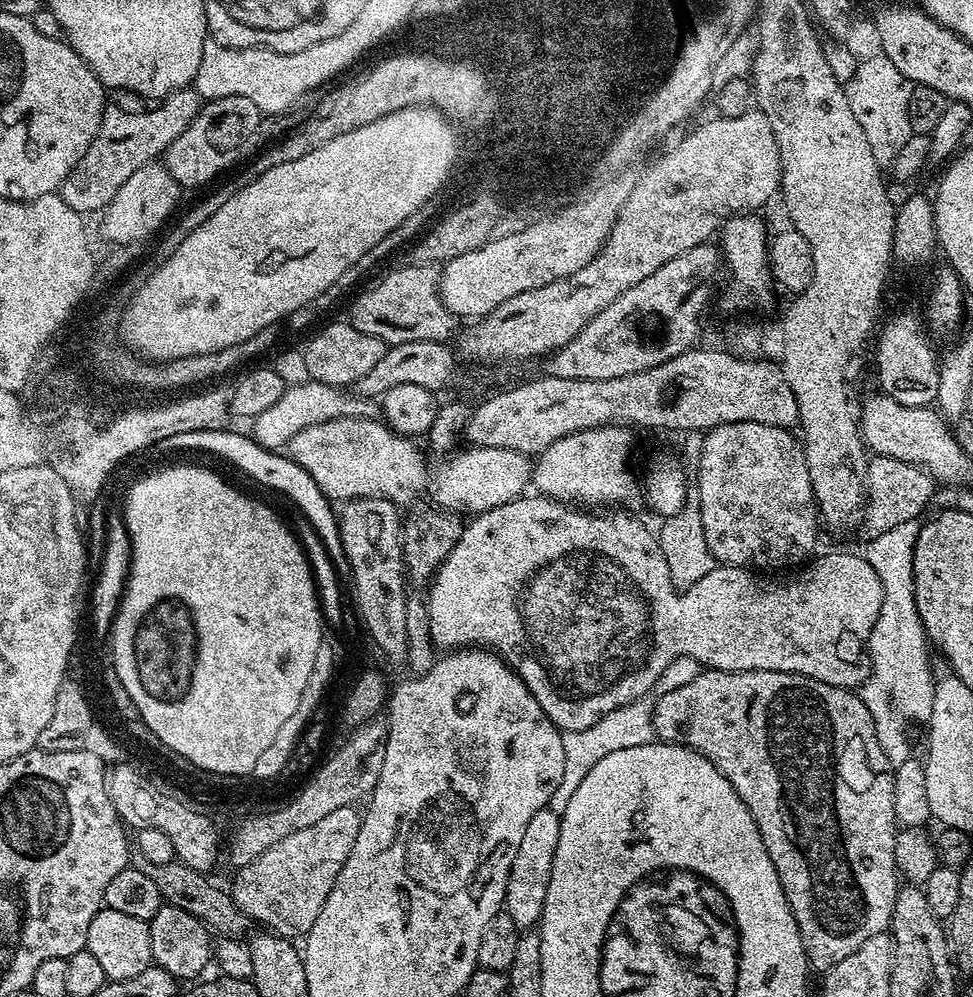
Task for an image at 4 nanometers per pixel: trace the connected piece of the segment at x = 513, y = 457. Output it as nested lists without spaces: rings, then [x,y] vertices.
[[[465,447],[445,462],[436,478],[441,505],[458,514],[479,514],[525,495],[529,487],[533,461],[518,450]]]

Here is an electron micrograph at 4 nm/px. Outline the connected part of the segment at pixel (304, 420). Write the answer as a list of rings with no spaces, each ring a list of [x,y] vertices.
[[[309,380],[300,385],[289,386],[269,410],[263,411],[262,414],[255,417],[253,437],[264,448],[280,450],[306,426],[332,421],[334,418],[366,418],[370,420],[377,415],[378,404],[375,399],[359,394],[344,395],[348,394],[345,394],[343,389],[331,387],[326,383],[319,383],[317,380]]]

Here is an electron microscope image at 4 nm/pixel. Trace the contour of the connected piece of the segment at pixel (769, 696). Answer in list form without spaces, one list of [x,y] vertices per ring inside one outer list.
[[[700,670],[693,680],[686,682],[686,686],[678,686],[669,692],[660,692],[658,698],[660,701],[651,705],[652,731],[655,739],[669,744],[683,744],[695,752],[702,753],[726,778],[726,782],[734,786],[738,798],[742,798],[746,810],[750,810],[758,826],[758,834],[766,846],[766,854],[770,854],[770,862],[774,862],[774,870],[778,870],[778,878],[782,882],[786,902],[794,914],[794,922],[798,922],[798,934],[802,938],[802,946],[809,965],[815,971],[817,968],[817,973],[829,972],[834,966],[838,966],[838,962],[842,962],[842,958],[854,954],[854,950],[858,950],[858,946],[862,946],[866,938],[874,938],[878,934],[888,932],[898,891],[898,883],[896,884],[898,873],[894,862],[894,842],[898,831],[894,814],[894,769],[886,754],[882,754],[882,746],[878,746],[870,710],[866,710],[860,695],[846,688],[806,678],[802,674],[770,670],[753,672]]]

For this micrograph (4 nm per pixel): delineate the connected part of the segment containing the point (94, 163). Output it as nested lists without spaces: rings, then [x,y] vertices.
[[[192,86],[164,96],[161,100],[148,100],[133,92],[113,91],[104,101],[104,117],[98,126],[98,134],[94,134],[94,142],[90,142],[90,150],[86,150],[86,154],[82,154],[82,162],[78,162],[78,166],[74,166],[74,170],[70,170],[70,174],[58,189],[62,202],[66,202],[66,206],[70,206],[70,210],[81,214],[103,213],[108,203],[114,198],[114,194],[118,194],[118,190],[122,190],[122,182],[126,182],[126,178],[130,178],[130,174],[134,174],[134,170],[153,163],[164,153],[170,146],[170,142],[174,142],[174,138],[178,138],[178,134],[182,134],[182,130],[186,130],[186,126],[190,126],[190,122],[194,122],[201,107],[200,96]]]

